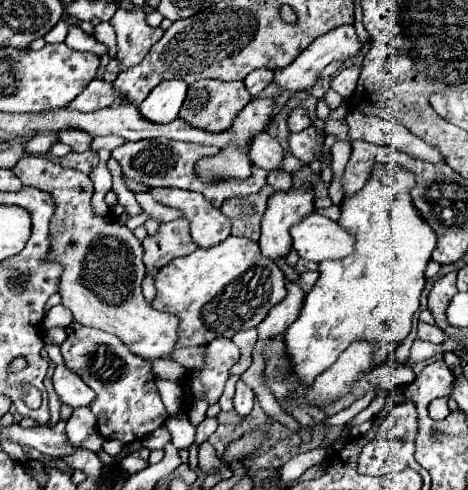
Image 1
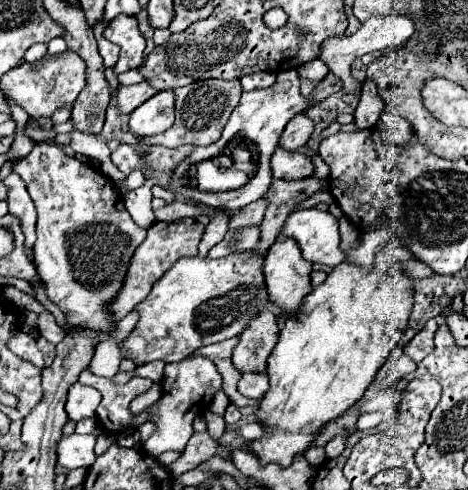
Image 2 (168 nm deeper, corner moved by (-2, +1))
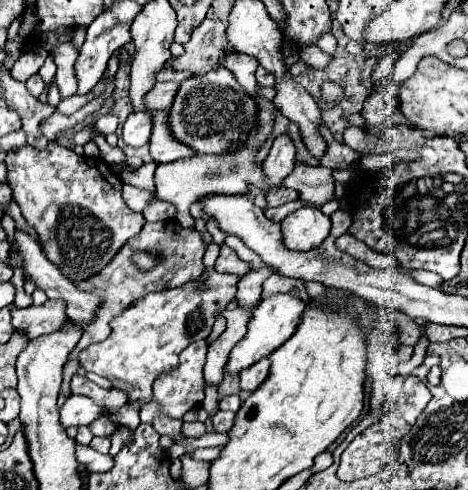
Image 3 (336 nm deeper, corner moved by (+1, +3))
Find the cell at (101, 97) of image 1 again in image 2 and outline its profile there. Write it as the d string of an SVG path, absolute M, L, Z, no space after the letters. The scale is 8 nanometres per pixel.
M147 82L133 84L133 86L117 86L117 108L123 114L131 114L137 106L141 106L145 100L149 100L157 90L149 86Z

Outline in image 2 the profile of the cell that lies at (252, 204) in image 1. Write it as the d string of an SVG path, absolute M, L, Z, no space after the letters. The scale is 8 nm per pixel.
M259 224L237 228L237 230L229 230L225 234L223 242L219 242L217 246L211 248L209 256L211 258L221 258L221 256L227 256L231 252L241 252L241 250L247 250L247 248L255 248L257 240L259 240L259 234L261 234Z

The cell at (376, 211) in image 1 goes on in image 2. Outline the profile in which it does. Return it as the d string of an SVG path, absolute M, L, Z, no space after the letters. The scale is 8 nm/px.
M381 214L379 220L377 220L377 226L375 226L373 230L363 230L363 232L359 232L359 238L357 238L355 246L351 246L349 250L345 250L347 262L335 266L335 268L329 272L327 280L325 280L323 284L315 286L311 292L309 292L309 262L301 256L301 250L297 248L297 242L295 242L295 240L289 240L285 234L281 234L281 236L277 238L277 244L273 244L273 248L269 248L269 252L265 254L263 274L265 274L265 282L267 282L267 288L269 288L269 298L275 302L275 306L279 308L279 312L289 312L291 318L293 318L295 314L297 314L297 316L295 316L293 320L287 320L285 326L281 328L281 332L279 332L279 344L277 344L277 348L273 348L273 354L269 356L269 362L267 362L267 364L269 364L269 366L267 366L267 372L269 372L269 390L267 390L265 398L261 400L261 406L259 406L259 410L257 410L257 418L259 418L259 422L271 426L273 432L269 432L267 436L263 436L263 438L259 438L259 440L253 440L253 442L249 444L249 448L261 458L261 464L277 462L277 464L281 464L281 466L289 466L295 454L303 454L303 452L307 450L307 446L315 440L317 432L319 432L329 420L341 416L345 410L349 410L349 408L363 396L363 392L367 390L367 386L373 382L377 370L379 370L381 364L387 360L389 352L391 352L391 350L399 344L399 340L403 338L403 334L405 334L405 330L407 330L407 322L409 322L411 310L413 310L413 302L415 302L413 278L409 276L409 272L405 270L403 264L405 264L407 260L415 260L415 258L413 258L413 252L409 252L407 248L403 248L403 244L393 236L393 232L389 232L387 226L389 226L389 216Z

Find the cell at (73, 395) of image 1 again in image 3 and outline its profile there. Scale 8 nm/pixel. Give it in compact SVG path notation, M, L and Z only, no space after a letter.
M72 394L60 408L60 422L64 428L88 426L98 416L102 416L102 408L98 408L90 398L78 394Z

